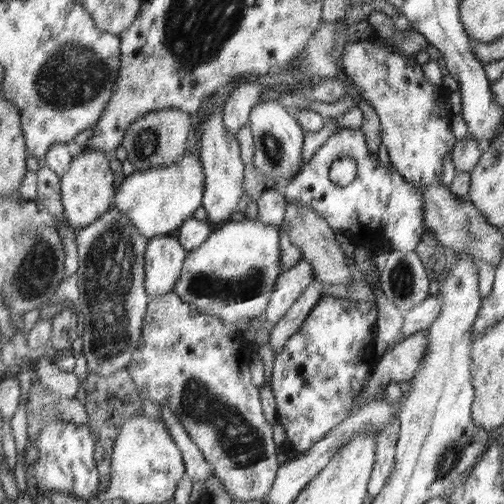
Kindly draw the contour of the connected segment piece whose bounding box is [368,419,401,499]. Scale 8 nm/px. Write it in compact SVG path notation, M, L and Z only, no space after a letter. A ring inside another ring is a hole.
M395 419L391 424L385 426L377 436L376 463L368 486L368 496L372 499L382 492L396 469L395 457L399 433L401 433L401 426Z

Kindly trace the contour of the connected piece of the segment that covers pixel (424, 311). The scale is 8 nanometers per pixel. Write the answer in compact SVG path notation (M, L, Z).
M439 294L430 295L425 302L413 310L404 313L404 338L415 333L427 331L431 325L439 318L442 311L442 298Z

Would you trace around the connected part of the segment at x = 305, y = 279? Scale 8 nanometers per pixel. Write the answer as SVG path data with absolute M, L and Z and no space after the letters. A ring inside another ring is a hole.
M304 258L300 263L280 274L276 282L276 291L268 304L268 310L263 315L268 322L276 325L288 312L307 287L316 280L313 267Z

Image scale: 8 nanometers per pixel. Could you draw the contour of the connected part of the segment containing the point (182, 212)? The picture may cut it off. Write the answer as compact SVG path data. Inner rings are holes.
M189 149L179 163L163 168L134 170L126 178L120 178L118 185L113 205L130 218L145 238L170 235L188 218L193 217L204 203L204 165L201 163L201 156Z

